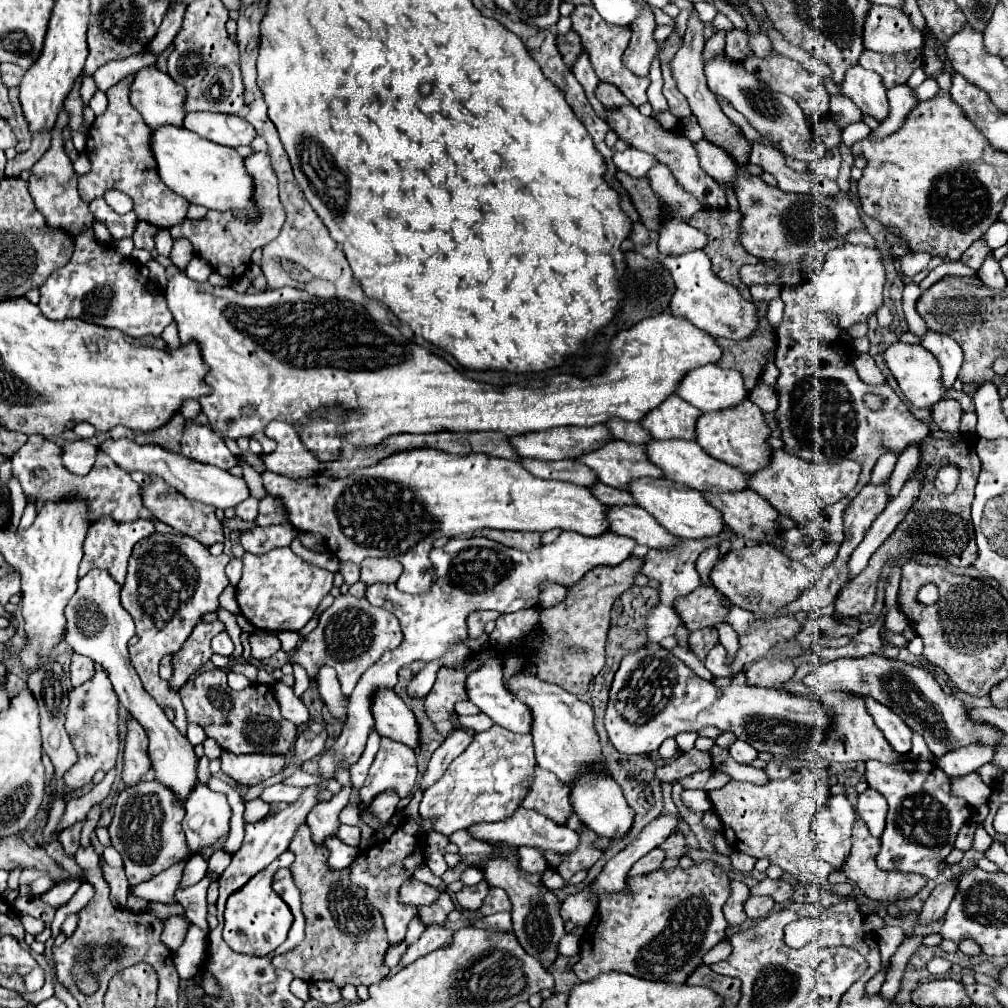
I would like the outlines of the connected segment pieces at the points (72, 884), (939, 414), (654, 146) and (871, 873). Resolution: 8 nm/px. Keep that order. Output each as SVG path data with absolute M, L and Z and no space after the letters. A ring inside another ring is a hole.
M67 880L67 882L61 882L61 884L55 884L53 888L47 892L41 894L39 898L55 908L67 904L71 900L71 896L77 892L77 888L81 886L81 880Z
M943 398L931 408L933 424L943 432L959 432L959 420L961 420L961 406L957 400Z
M633 104L619 106L619 110L607 110L605 122L607 122L615 132L619 132L619 138L621 138L625 144L631 144L633 148L643 150L643 152L647 152L647 154L653 154L659 162L663 162L665 166L669 166L669 170L673 172L673 176L677 178L677 182L681 182L681 184L687 188L687 192L691 192L695 198L699 198L705 208L725 208L725 206L727 206L725 190L723 190L709 174L705 174L705 172L701 170L697 152L695 152L693 144L691 144L683 134L673 134L673 132L669 132L669 130L659 128L659 126L655 124L655 122L657 122L655 118L641 116L641 112L639 112Z
M857 818L855 820L855 826L853 826L853 848L851 848L851 854L847 856L847 862L843 864L843 870L841 872L849 878L851 884L859 886L859 890L869 900L875 900L875 902L893 904L897 900L905 900L905 898L915 896L927 884L927 878L923 878L919 874L903 874L903 872L897 872L897 870L891 870L891 872L879 870L879 866L875 862L875 856L879 852L879 846L881 846L881 840L879 838L873 838L869 834L869 830L867 830L867 824L861 818Z

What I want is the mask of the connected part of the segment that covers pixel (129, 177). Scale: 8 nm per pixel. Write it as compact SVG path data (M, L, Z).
M135 74L125 76L119 84L107 90L109 106L105 114L97 116L87 134L87 156L91 160L91 172L78 178L79 196L83 202L103 198L111 188L125 192L133 200L133 210L139 220L149 222L157 228L171 228L187 218L189 202L169 190L159 178L155 158L151 158L151 128L143 122L141 114L131 106L129 92Z

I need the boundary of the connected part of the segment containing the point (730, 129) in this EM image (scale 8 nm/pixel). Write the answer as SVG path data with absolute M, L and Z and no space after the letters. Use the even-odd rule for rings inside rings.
M697 10L691 12L689 20L687 20L687 32L685 32L685 38L683 38L683 48L675 54L675 58L671 60L671 68L673 68L673 78L677 80L677 88L679 92L687 98L689 106L691 106L691 112L693 116L697 118L699 126L703 128L703 134L709 142L715 142L715 146L723 146L723 150L727 150L727 154L731 154L731 158L735 158L735 162L739 162L739 166L745 166L747 162L741 162L741 160L747 160L747 154L749 154L749 148L747 146L747 138L743 136L741 128L735 126L721 110L715 94L711 94L711 90L707 88L707 82L705 82L705 74L703 74L703 60L701 60L701 50L703 50L703 44L705 44L705 38L703 38L703 22L697 14Z

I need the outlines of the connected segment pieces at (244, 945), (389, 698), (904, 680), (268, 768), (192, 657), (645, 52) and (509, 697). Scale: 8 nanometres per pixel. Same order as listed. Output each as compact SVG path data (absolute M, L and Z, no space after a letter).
M286 850L285 854L281 854L265 870L261 870L251 882L247 882L247 890L235 892L228 898L224 912L223 938L231 946L231 950L249 956L267 956L287 938L293 916L288 905L273 892L271 880L279 868L290 866L294 859L294 854Z
M379 690L375 694L373 718L379 736L403 742L409 748L419 746L417 718L393 690Z
M869 654L861 658L841 658L815 668L805 684L815 692L849 692L861 698L875 698L877 702L891 708L913 732L919 732L933 756L941 758L947 752L977 744L997 748L1001 744L1001 732L981 720L969 716L969 708L955 694L945 694L933 674L925 668L911 666L899 660L885 658L881 654Z
M221 752L221 770L237 780L239 784L251 786L279 774L285 766L285 758L277 754L245 754L235 756L231 752Z
M221 620L215 622L199 622L195 630L191 632L189 640L183 644L183 648L173 654L173 676L169 680L171 690L179 692L179 688L197 674L205 662L209 662L213 650L211 650L211 638L223 632L225 626Z
M651 6L643 10L643 14L635 22L631 22L631 42L623 54L623 62L637 76L649 74L651 62L659 50L659 42L653 38L655 28L657 22L653 18Z
M495 658L495 662L487 662L483 670L469 674L467 678L467 692L469 700L487 714L495 724L519 732L529 734L531 732L531 712L527 710L525 702L515 698L515 694L509 694L509 690L503 688L501 682L503 664Z

